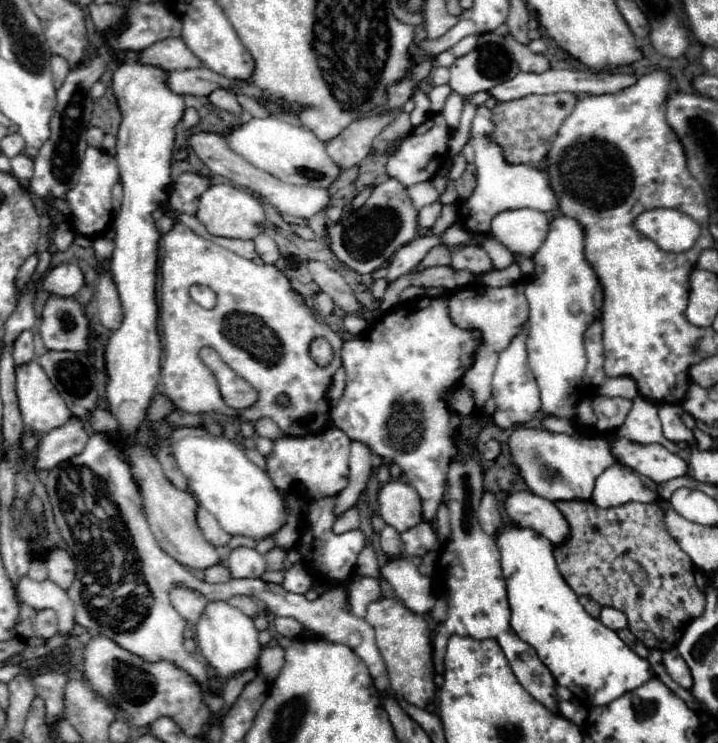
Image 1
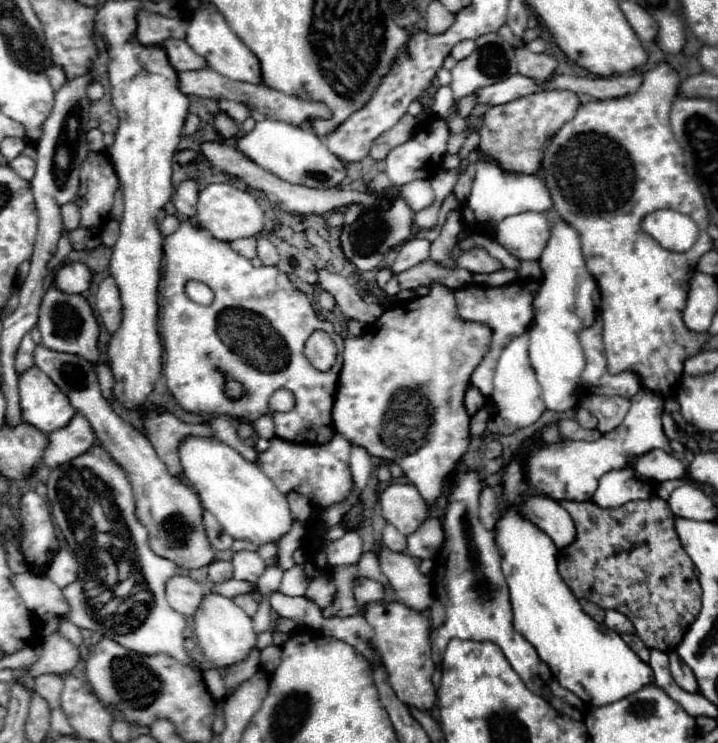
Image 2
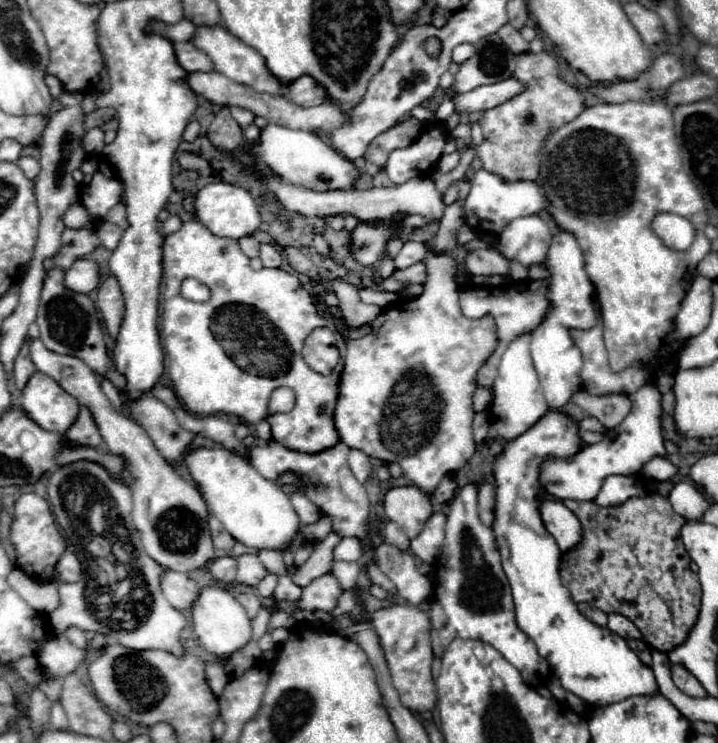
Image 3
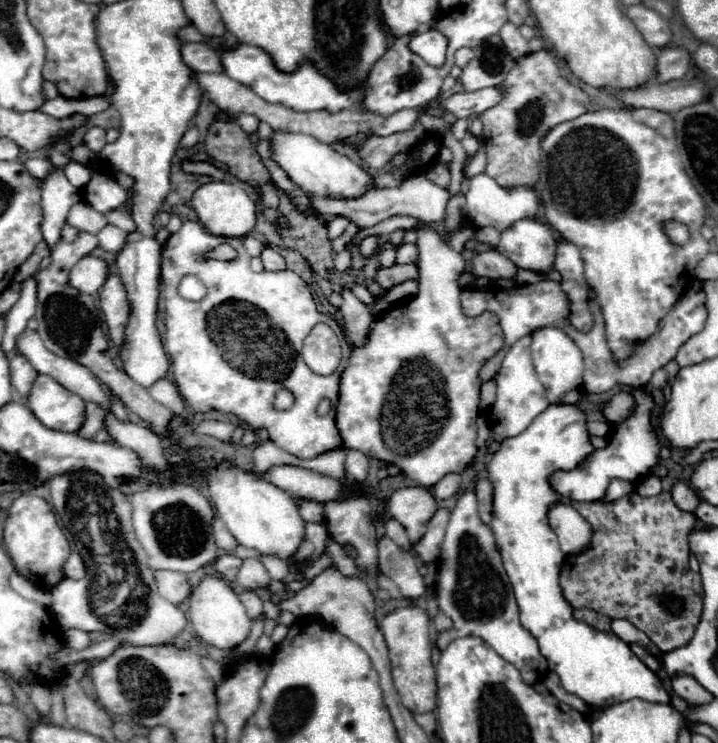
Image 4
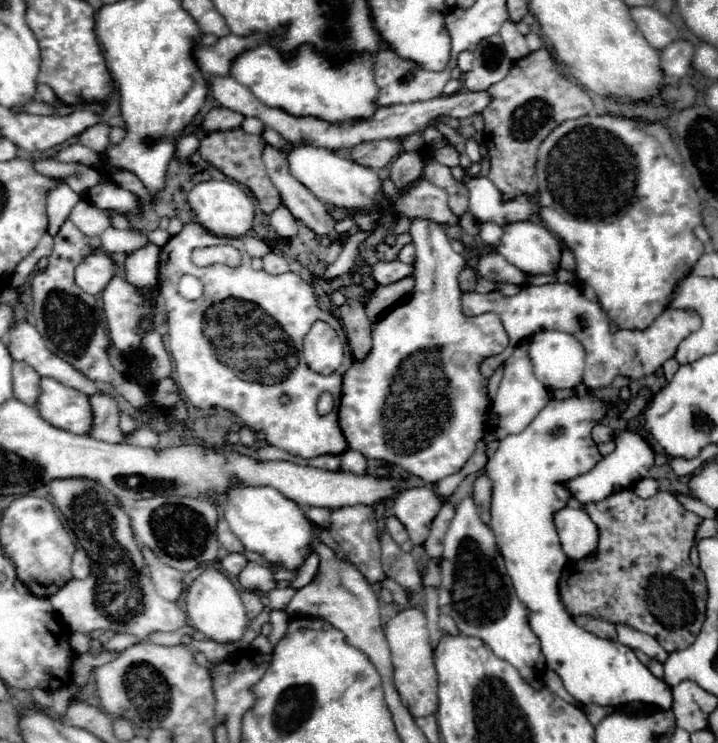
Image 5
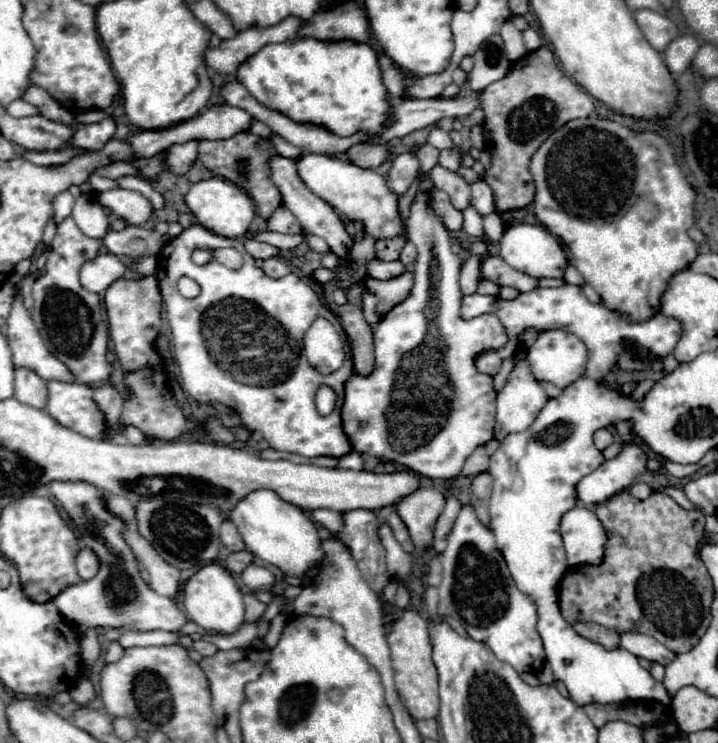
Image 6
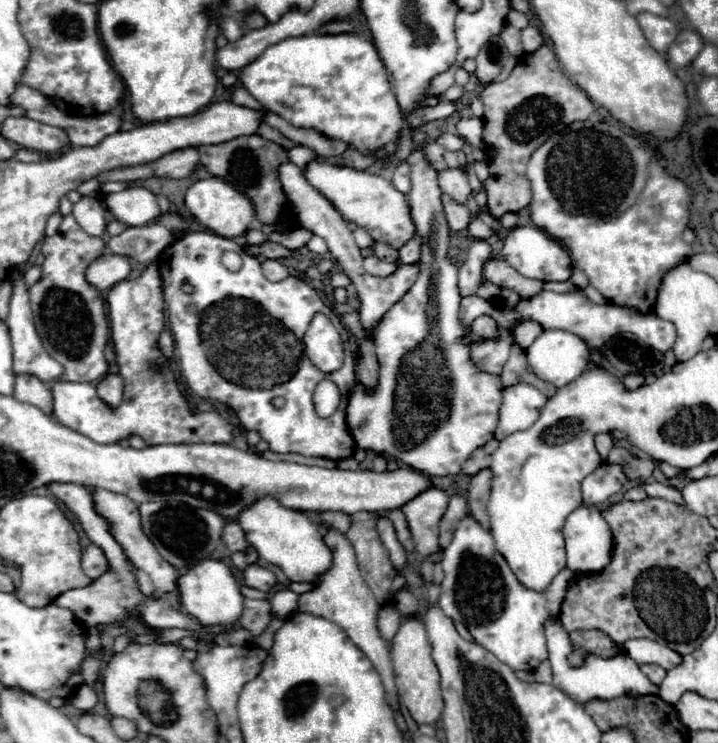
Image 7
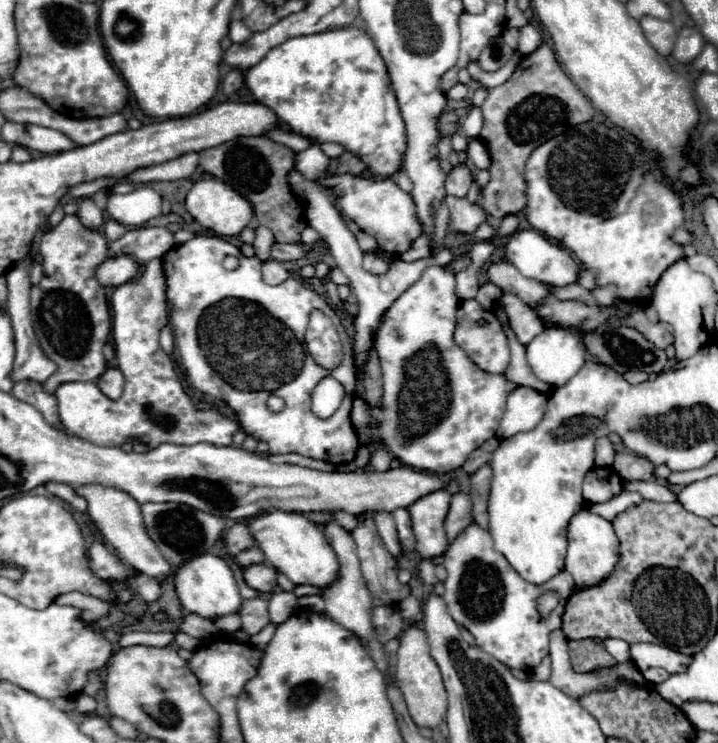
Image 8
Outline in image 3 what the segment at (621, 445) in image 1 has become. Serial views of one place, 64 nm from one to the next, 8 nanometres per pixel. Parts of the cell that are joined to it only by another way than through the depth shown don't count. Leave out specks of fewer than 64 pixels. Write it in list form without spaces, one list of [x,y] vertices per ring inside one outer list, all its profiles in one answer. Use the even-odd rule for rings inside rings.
[[[654,458],[654,460],[648,462],[648,466],[644,466],[644,470],[642,470],[642,474],[644,474],[646,478],[658,480],[658,482],[670,480],[676,472],[678,472],[676,466],[672,466],[666,458]]]

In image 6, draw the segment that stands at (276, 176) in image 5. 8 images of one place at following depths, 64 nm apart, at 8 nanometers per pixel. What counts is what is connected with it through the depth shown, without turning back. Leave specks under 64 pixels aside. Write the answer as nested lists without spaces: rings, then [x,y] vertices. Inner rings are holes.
[[[276,156],[272,158],[270,162],[270,170],[272,170],[272,180],[276,182],[280,194],[282,194],[282,200],[284,200],[284,206],[298,218],[302,230],[306,234],[316,234],[320,238],[324,238],[330,246],[330,250],[340,258],[340,260],[346,260],[352,246],[354,246],[354,238],[346,232],[346,226],[344,222],[340,220],[340,216],[336,214],[336,210],[326,202],[322,200],[320,196],[316,196],[304,182],[302,178],[298,176],[298,170],[296,170],[296,162],[294,160],[288,160],[288,158],[282,158],[282,156]]]

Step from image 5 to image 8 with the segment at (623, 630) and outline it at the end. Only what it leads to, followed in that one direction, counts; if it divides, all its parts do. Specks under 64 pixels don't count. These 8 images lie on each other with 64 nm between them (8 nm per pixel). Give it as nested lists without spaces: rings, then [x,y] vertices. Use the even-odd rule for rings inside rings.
[[[632,644],[632,658],[640,670],[656,666],[668,670],[670,674],[684,672],[692,662],[692,656],[684,656],[680,652],[656,644]]]

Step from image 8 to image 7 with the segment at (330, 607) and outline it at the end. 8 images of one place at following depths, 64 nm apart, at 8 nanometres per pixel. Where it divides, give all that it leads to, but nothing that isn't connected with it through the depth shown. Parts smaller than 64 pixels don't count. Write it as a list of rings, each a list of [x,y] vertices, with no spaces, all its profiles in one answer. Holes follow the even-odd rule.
[[[328,528],[326,536],[324,536],[324,542],[332,550],[332,554],[334,554],[334,564],[316,582],[316,588],[314,590],[310,590],[310,592],[306,592],[306,594],[300,596],[298,610],[304,610],[304,612],[310,612],[310,614],[322,616],[322,618],[332,620],[332,622],[338,624],[350,636],[350,640],[374,664],[374,668],[382,676],[382,682],[384,682],[384,688],[386,688],[386,698],[388,698],[390,706],[396,708],[396,684],[394,684],[394,672],[392,672],[392,660],[390,660],[390,646],[388,646],[386,640],[380,638],[378,626],[376,626],[376,618],[378,618],[380,606],[376,604],[372,590],[368,590],[368,584],[360,576],[354,546],[348,542],[346,534],[338,532],[336,528]]]

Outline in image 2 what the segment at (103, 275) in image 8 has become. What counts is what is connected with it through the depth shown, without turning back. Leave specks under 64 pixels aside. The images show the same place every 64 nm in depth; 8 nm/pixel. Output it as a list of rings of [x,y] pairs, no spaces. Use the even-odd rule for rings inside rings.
[[[70,262],[56,272],[56,284],[66,294],[82,294],[92,284],[92,270],[84,262]]]

